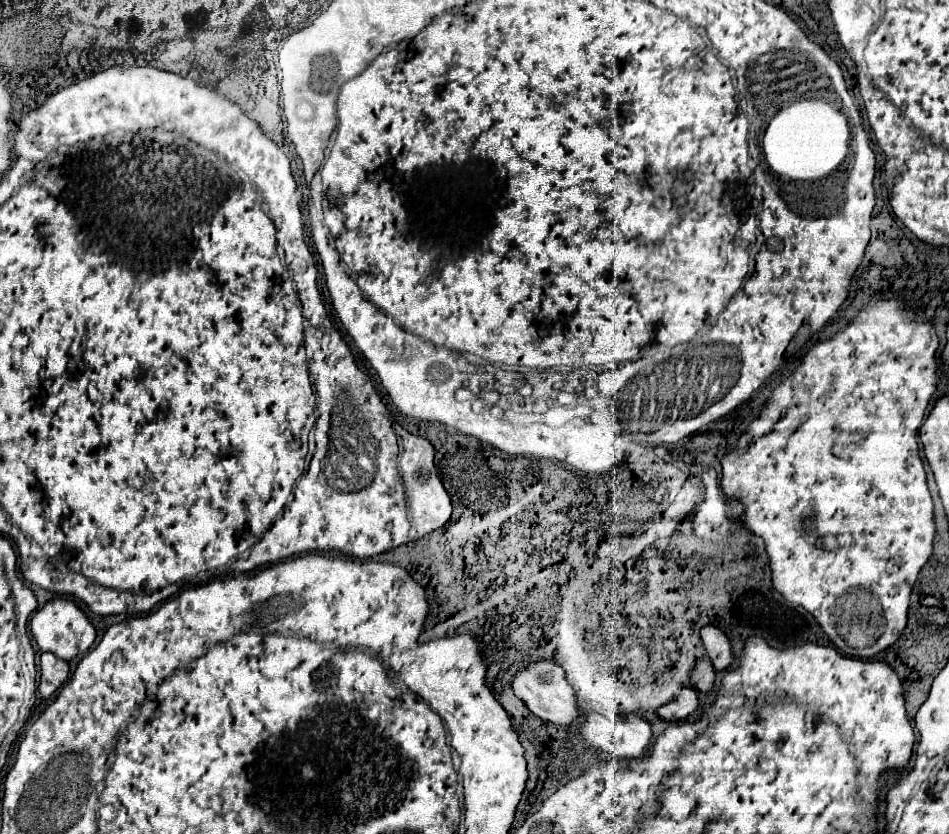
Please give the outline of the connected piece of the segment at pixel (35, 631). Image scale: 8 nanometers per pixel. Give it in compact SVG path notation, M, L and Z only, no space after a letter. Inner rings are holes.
M60 596L52 598L44 608L40 608L32 614L30 628L32 628L32 636L38 644L38 648L42 652L52 652L54 656L64 658L64 660L72 660L74 656L84 654L96 638L96 630L90 624L88 616L72 600L60 598Z

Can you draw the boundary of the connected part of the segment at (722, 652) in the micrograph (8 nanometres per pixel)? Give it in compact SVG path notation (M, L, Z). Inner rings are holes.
M704 626L700 628L700 640L704 644L704 650L714 664L714 670L724 670L732 664L732 650L730 640L724 636L724 632L716 626Z

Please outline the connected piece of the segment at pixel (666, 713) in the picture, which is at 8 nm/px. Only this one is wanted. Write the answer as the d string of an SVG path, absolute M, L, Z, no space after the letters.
M684 686L680 688L674 698L666 704L662 704L660 708L656 708L656 714L668 722L680 722L684 720L688 714L692 714L698 708L698 696L694 692L694 688Z

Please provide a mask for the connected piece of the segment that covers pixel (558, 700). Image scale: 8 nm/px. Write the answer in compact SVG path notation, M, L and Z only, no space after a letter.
M538 660L528 664L522 672L518 672L512 680L512 690L514 694L528 706L532 714L536 714L542 720L554 722L554 724L572 724L574 718L578 718L578 708L576 708L576 698L572 686L566 682L564 668L552 660Z

